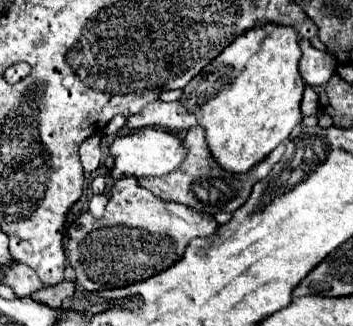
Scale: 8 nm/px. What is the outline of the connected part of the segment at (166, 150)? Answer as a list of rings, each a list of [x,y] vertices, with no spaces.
[[[145,127],[135,133],[117,137],[111,143],[111,155],[115,157],[115,167],[111,169],[109,175],[113,181],[119,181],[129,175],[161,177],[161,175],[173,173],[183,163],[183,157],[187,157],[187,149],[183,149],[183,143],[175,133],[169,133],[165,129],[157,129],[157,127]]]

